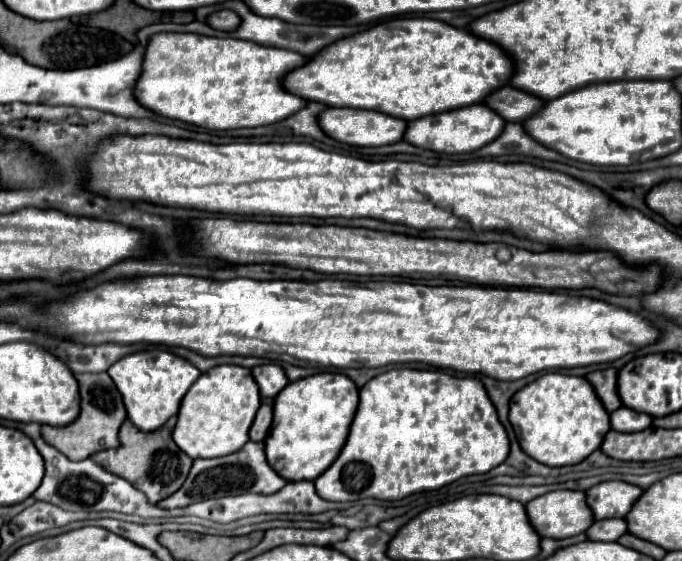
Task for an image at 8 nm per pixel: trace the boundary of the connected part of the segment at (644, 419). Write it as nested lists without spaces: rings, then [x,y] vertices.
[[[622,406],[620,410],[610,414],[610,424],[618,432],[640,432],[652,426],[652,416]]]

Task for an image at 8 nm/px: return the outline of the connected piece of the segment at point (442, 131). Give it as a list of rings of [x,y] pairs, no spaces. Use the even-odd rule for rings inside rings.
[[[476,104],[476,106],[464,106],[460,110],[448,110],[444,114],[430,114],[418,118],[416,122],[408,122],[402,140],[406,140],[412,146],[440,154],[464,154],[490,144],[500,136],[502,130],[504,130],[504,120],[496,116],[492,110],[488,110],[488,106]]]

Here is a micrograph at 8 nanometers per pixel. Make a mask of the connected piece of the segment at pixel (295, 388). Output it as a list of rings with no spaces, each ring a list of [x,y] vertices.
[[[320,372],[290,382],[274,398],[274,422],[266,438],[270,466],[286,480],[314,480],[340,454],[358,408],[356,384],[340,372]]]

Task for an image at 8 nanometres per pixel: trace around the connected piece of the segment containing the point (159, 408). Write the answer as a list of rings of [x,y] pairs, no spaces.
[[[144,350],[120,358],[114,366],[110,366],[108,374],[122,394],[124,406],[128,410],[128,420],[132,420],[132,424],[140,430],[152,432],[164,426],[168,418],[178,414],[180,402],[200,376],[200,370],[196,370],[196,366],[192,366],[188,360],[166,350]]]

